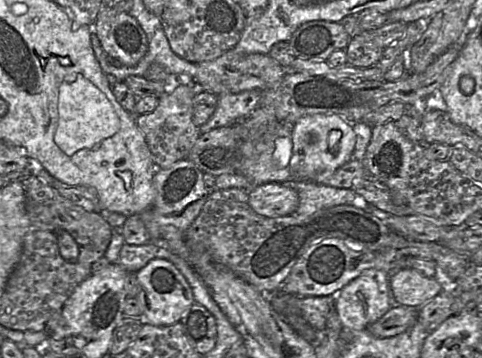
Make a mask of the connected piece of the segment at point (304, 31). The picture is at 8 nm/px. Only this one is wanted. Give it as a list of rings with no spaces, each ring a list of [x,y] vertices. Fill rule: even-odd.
[[[308,21],[300,25],[289,40],[295,58],[326,61],[337,49],[346,49],[350,36],[340,22]]]

